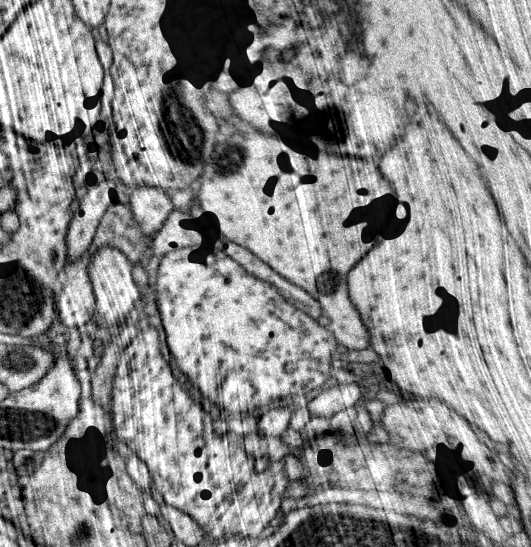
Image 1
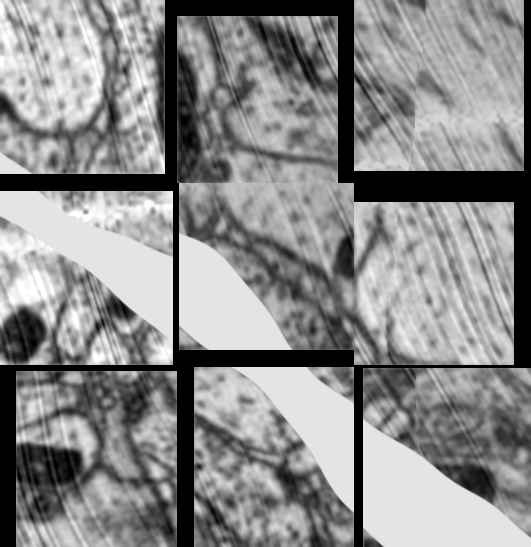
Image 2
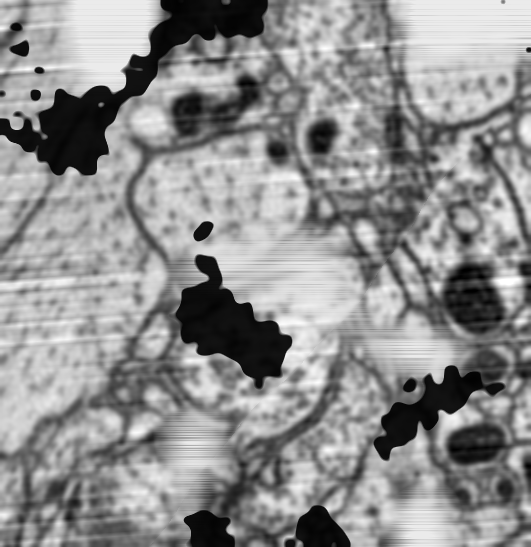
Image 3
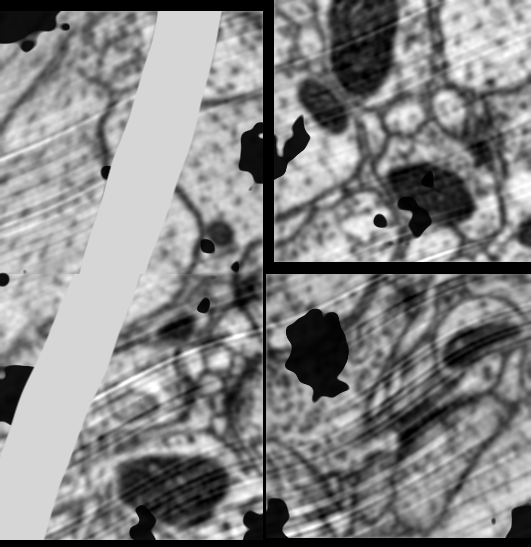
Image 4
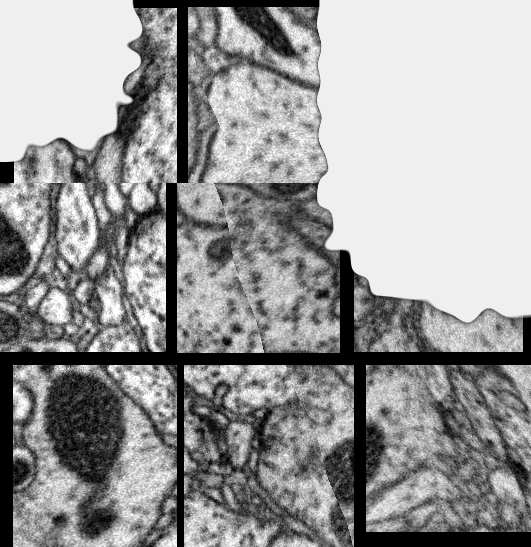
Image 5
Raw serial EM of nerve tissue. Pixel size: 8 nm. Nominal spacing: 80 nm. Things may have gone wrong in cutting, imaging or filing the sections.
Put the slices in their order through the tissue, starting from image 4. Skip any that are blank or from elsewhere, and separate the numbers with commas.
4, 2, 1, 3, 5

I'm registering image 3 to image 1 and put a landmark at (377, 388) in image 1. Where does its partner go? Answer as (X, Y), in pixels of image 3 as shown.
(137, 397)

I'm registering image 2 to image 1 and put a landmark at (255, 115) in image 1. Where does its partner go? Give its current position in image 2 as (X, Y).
(236, 131)

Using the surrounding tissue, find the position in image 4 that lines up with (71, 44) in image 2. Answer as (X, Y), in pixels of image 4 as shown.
(480, 4)

